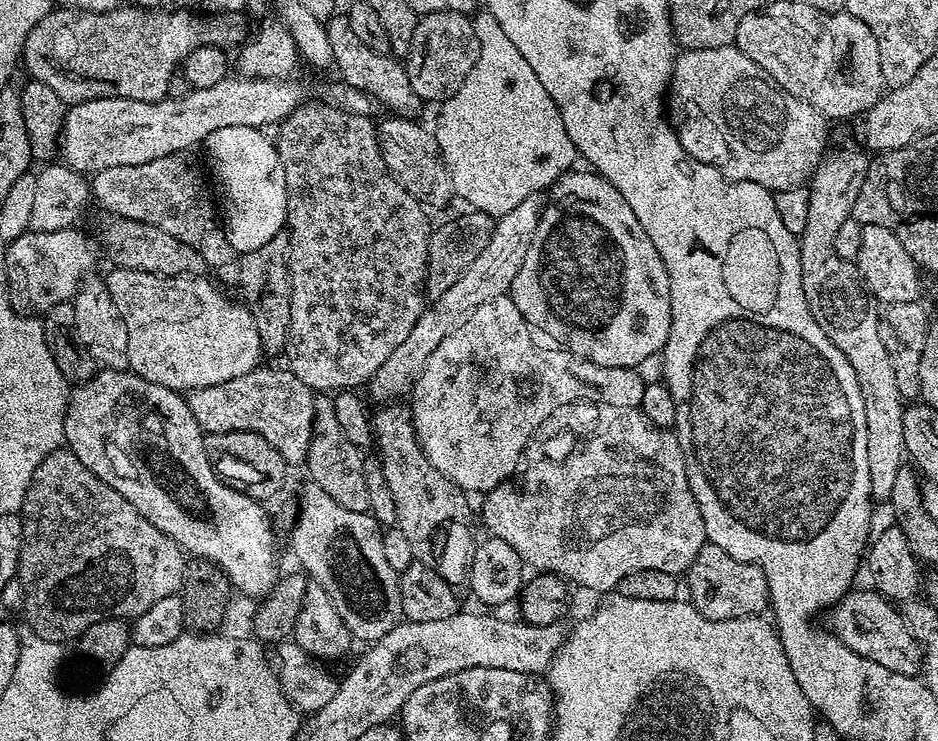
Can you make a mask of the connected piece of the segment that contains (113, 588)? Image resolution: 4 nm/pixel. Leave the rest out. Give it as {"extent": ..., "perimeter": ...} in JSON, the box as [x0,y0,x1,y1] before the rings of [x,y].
{"extent":[18,446,186,646],"perimeter":[[[63,446],[53,450],[34,471],[19,515],[24,522],[20,535],[20,570],[18,573],[18,579],[24,591],[22,612],[23,615],[28,615],[27,627],[31,628],[38,638],[61,646],[67,645],[67,640],[75,641],[80,633],[94,622],[102,622],[103,619],[131,621],[146,610],[150,610],[150,606],[154,606],[154,602],[175,596],[184,587],[186,556],[181,548],[166,534],[162,534],[162,530],[158,530],[158,526],[154,526],[149,520],[142,518],[142,514],[138,514],[138,510],[134,510],[134,506],[130,506],[130,502],[126,502],[126,498],[122,498],[122,494],[118,494],[118,490],[106,486],[106,482],[102,482],[102,478],[98,478],[90,470],[86,470],[86,466],[82,466],[82,462],[78,462],[76,455],[69,452],[67,447]]]}

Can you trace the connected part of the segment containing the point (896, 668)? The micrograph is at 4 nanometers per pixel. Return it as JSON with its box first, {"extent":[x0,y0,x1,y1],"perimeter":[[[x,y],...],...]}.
{"extent":[831,590,922,677],"perimeter":[[[849,590],[831,609],[831,631],[854,654],[870,662],[878,662],[878,666],[886,666],[886,670],[891,672],[919,677],[922,672],[922,649],[904,620],[903,611],[875,590],[856,591]]]}

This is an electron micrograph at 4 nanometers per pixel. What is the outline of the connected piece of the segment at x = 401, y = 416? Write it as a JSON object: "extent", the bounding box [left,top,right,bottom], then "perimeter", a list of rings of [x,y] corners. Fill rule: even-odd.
{"extent":[371,402,474,589],"perimeter":[[[404,402],[385,403],[381,407],[384,409],[371,417],[374,448],[380,451],[378,459],[382,474],[386,478],[386,486],[390,486],[390,494],[398,510],[395,527],[406,534],[412,555],[419,563],[431,566],[450,587],[467,589],[474,551],[472,532],[464,525],[472,516],[468,509],[469,497],[464,489],[450,482],[450,478],[446,478],[446,474],[442,474],[442,470],[438,470],[430,458],[426,458],[412,425],[412,409],[407,403],[400,403]],[[440,524],[448,525],[444,528],[440,544],[436,544],[436,531]]]}

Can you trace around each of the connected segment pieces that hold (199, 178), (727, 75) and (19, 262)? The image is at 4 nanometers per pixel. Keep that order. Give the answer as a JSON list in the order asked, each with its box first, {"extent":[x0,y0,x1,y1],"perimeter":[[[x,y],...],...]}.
[{"extent":[90,152,234,269],"perimeter":[[[175,152],[144,164],[110,166],[91,177],[90,192],[95,203],[97,200],[105,208],[105,213],[150,222],[150,226],[158,226],[158,230],[166,230],[166,234],[182,238],[186,246],[194,246],[194,250],[198,250],[198,254],[202,254],[208,263],[209,269],[224,268],[234,260],[234,253],[218,219],[217,205],[216,208],[212,205],[213,193],[205,169],[201,165],[200,169],[190,157]]]},{"extent":[670,44,829,194],"perimeter":[[[731,44],[706,50],[690,48],[677,55],[676,63],[672,65],[670,112],[676,115],[676,137],[689,158],[715,164],[727,180],[758,182],[758,186],[770,189],[773,194],[801,187],[826,155],[824,143],[828,140],[829,125],[824,115],[779,88],[758,62],[750,62],[742,50]]]},{"extent":[7,226,97,318],"perimeter":[[[73,226],[57,232],[29,230],[7,245],[8,300],[17,312],[40,318],[54,306],[71,301],[75,296],[91,273],[88,271],[96,260],[97,252],[93,241],[91,239],[88,241],[78,229],[79,227]]]}]

